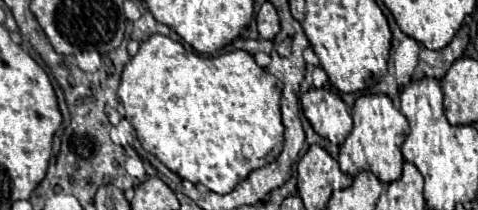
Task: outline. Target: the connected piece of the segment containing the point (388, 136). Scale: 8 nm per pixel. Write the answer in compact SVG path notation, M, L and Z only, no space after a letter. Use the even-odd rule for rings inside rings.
M363 95L355 101L353 109L353 131L345 139L339 151L339 167L343 173L355 177L361 171L371 171L377 175L381 183L393 183L401 177L403 171L403 155L401 145L409 135L409 123L405 115L395 109L387 95Z

